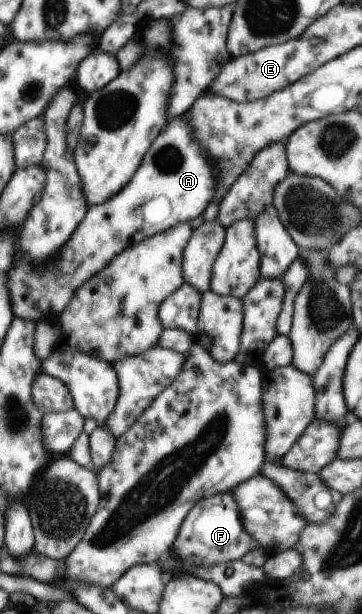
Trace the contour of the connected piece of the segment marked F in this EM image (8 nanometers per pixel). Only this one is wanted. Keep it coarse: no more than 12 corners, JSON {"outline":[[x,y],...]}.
{"outline":[[218,493],[186,516],[171,547],[188,567],[260,547],[235,498]]}

